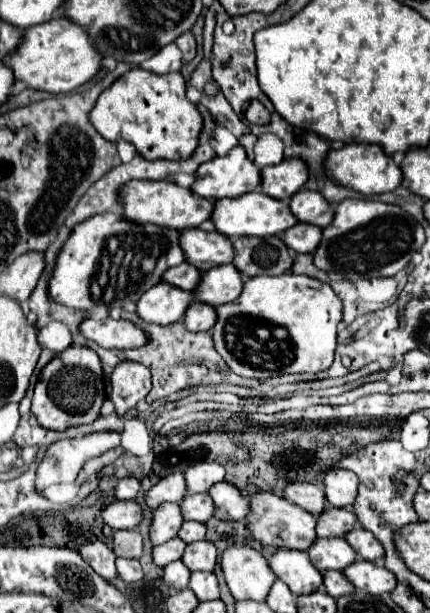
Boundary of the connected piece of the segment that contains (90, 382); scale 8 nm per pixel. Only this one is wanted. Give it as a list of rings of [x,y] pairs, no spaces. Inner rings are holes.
[[[71,345],[45,365],[35,385],[31,411],[39,425],[53,431],[65,431],[83,423],[93,423],[105,401],[105,381],[99,355],[87,347]]]

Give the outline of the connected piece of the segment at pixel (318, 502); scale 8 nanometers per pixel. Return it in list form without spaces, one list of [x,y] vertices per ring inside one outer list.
[[[291,483],[291,485],[287,485],[285,497],[291,499],[293,503],[297,503],[299,507],[309,511],[315,517],[319,517],[327,507],[325,493],[311,483]]]

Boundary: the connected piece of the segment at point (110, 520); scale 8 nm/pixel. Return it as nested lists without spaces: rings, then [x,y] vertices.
[[[113,501],[103,511],[103,519],[111,529],[137,529],[143,521],[143,509],[137,501]]]

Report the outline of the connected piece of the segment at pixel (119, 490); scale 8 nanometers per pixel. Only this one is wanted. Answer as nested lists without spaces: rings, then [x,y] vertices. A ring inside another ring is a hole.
[[[125,477],[125,479],[121,479],[117,483],[115,495],[117,495],[117,499],[135,499],[137,493],[139,493],[139,489],[141,489],[141,481],[139,479]]]

